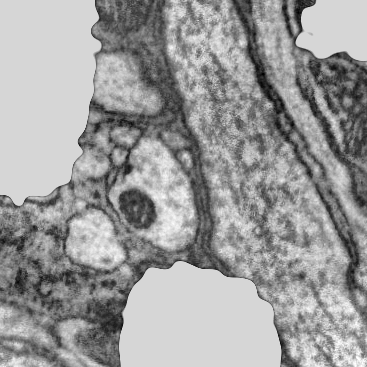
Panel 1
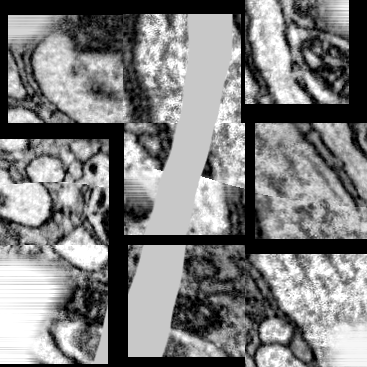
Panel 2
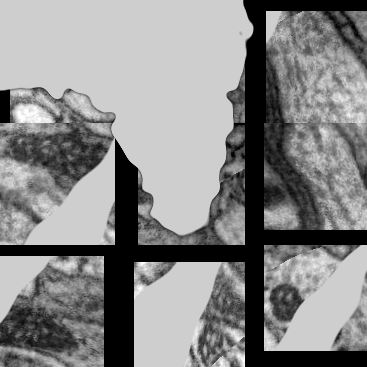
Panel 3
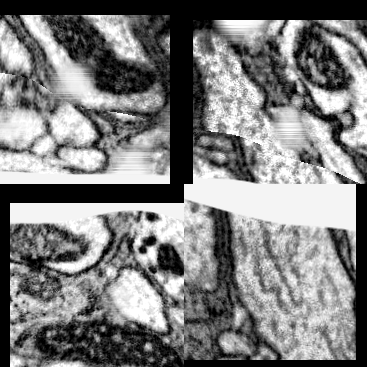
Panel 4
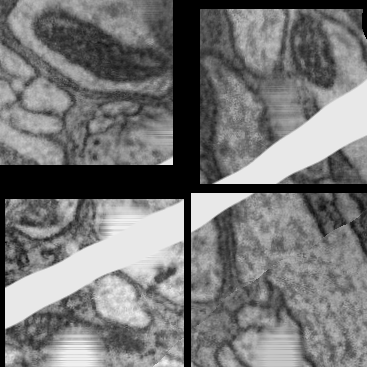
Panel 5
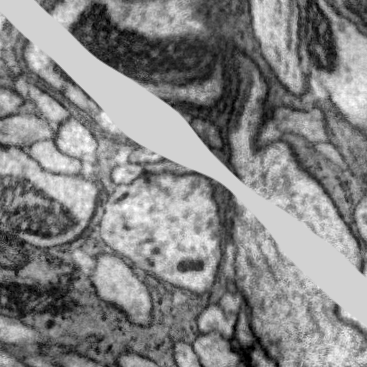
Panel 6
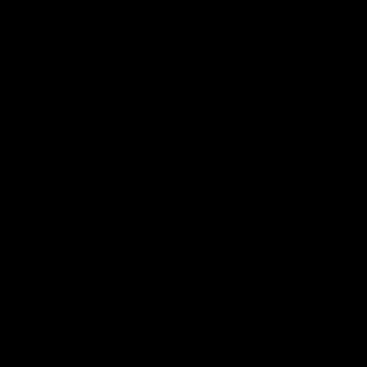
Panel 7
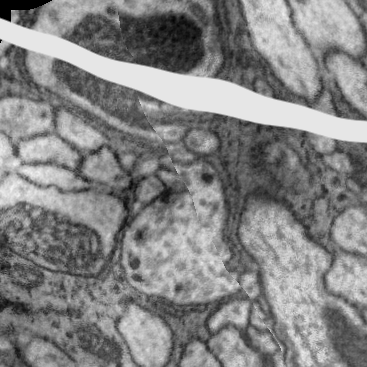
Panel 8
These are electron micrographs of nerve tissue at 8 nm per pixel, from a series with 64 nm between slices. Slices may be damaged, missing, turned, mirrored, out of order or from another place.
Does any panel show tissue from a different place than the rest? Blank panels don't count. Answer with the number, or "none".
none

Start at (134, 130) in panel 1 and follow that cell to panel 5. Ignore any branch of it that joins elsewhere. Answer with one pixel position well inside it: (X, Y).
(117, 107)

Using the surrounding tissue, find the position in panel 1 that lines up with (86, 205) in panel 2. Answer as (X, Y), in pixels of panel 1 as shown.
(105, 191)

